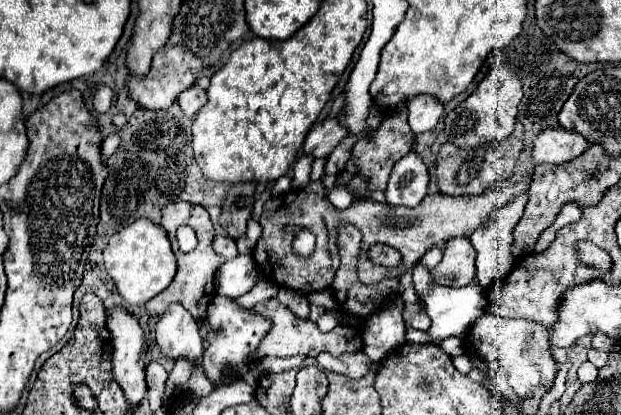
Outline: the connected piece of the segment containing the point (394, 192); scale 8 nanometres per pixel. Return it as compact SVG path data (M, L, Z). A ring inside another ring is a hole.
M409 153L393 167L385 197L389 205L417 207L427 193L429 171L417 153Z

